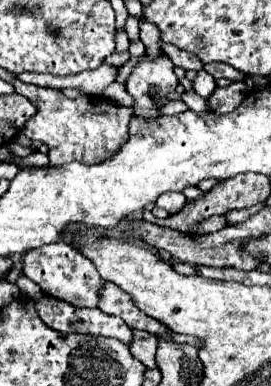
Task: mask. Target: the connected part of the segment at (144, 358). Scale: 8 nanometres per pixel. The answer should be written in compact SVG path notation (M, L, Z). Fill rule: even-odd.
M136 330L134 336L132 336L130 352L132 352L132 356L136 360L140 360L142 364L146 364L146 368L156 368L156 362L154 362L156 346L158 346L158 338L154 334Z

